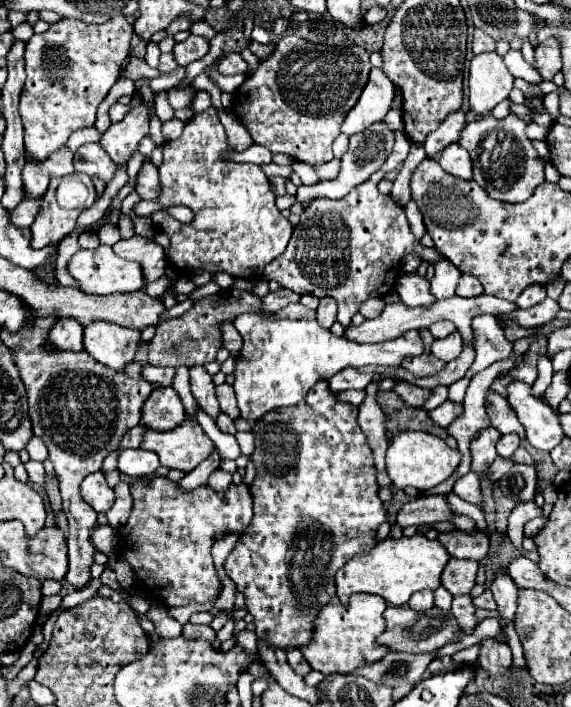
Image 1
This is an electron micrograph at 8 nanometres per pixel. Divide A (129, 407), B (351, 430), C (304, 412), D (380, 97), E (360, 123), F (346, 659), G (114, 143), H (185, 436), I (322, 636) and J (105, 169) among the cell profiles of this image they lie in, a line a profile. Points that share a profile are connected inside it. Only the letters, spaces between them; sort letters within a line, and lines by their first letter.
A
B C
D E
F I
G
H
J

